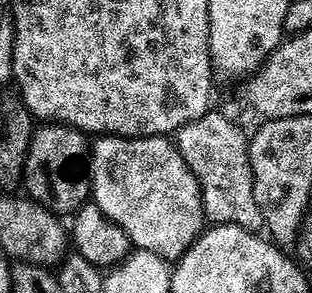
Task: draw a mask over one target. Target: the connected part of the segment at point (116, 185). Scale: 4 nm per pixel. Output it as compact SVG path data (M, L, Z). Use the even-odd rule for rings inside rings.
M99 135L91 143L86 170L93 202L111 222L127 232L129 241L141 250L150 250L175 262L206 226L200 186L189 166L165 135Z

